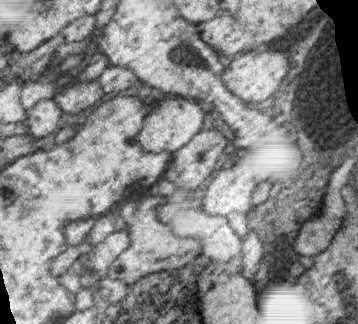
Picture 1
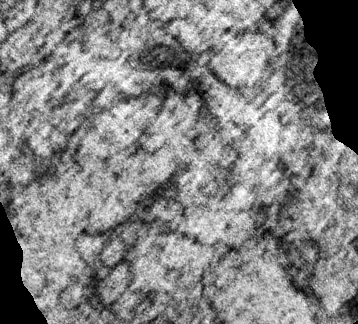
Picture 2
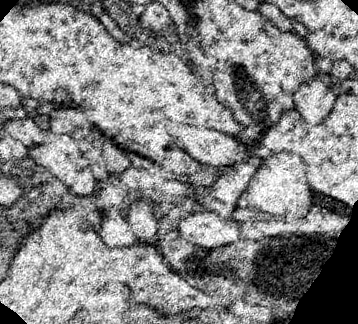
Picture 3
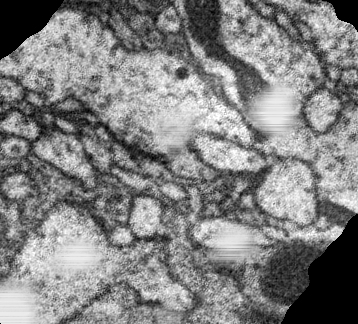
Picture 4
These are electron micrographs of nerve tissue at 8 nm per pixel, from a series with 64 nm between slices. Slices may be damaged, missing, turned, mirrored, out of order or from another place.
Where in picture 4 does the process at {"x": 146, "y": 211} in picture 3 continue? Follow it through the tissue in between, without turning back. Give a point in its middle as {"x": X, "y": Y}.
{"x": 144, "y": 220}

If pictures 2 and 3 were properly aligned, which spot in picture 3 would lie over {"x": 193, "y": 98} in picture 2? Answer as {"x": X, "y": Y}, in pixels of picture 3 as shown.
{"x": 228, "y": 152}

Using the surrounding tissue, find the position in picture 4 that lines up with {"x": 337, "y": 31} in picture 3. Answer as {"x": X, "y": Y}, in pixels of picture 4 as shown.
{"x": 348, "y": 42}

